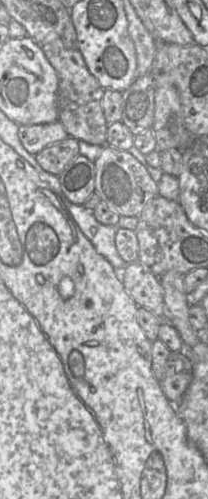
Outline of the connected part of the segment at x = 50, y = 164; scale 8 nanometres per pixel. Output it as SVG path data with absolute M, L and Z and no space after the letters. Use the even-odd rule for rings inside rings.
M68 136L62 141L46 146L35 157L46 172L58 176L78 155L80 155L78 140Z

